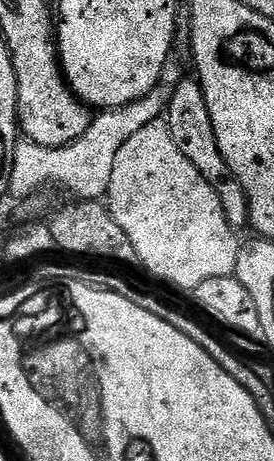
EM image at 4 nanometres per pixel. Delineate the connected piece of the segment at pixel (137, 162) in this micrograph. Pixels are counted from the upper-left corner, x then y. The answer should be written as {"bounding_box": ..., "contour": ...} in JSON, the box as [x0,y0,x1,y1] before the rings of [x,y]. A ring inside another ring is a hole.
{"bounding_box":[108,118,239,289],"contour":[[[165,118],[144,125],[144,129],[139,129],[129,141],[124,141],[120,153],[116,153],[108,206],[116,225],[128,233],[128,241],[132,241],[132,249],[136,249],[138,254],[138,263],[146,266],[156,278],[174,287],[193,289],[204,285],[204,281],[212,281],[212,277],[234,274],[239,236],[228,225],[228,217],[224,217],[224,205],[220,197],[216,197],[216,189],[212,189],[212,185],[200,177],[200,169],[196,169],[180,149],[176,149],[176,141],[172,141]]]}

